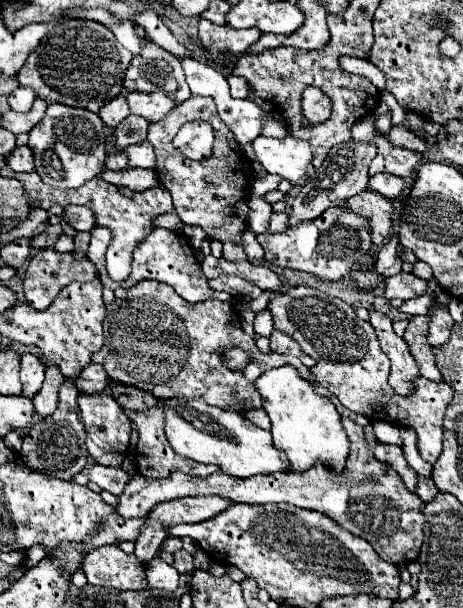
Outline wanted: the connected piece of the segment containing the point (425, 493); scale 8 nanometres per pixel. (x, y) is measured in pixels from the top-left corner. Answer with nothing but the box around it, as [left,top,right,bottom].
[415,477,439,503]

